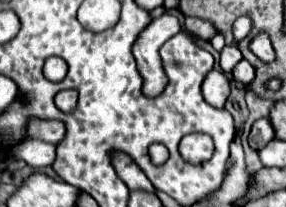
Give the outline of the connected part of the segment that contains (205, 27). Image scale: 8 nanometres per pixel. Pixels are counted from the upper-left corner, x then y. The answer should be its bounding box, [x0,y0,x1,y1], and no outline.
[184,17,214,39]

